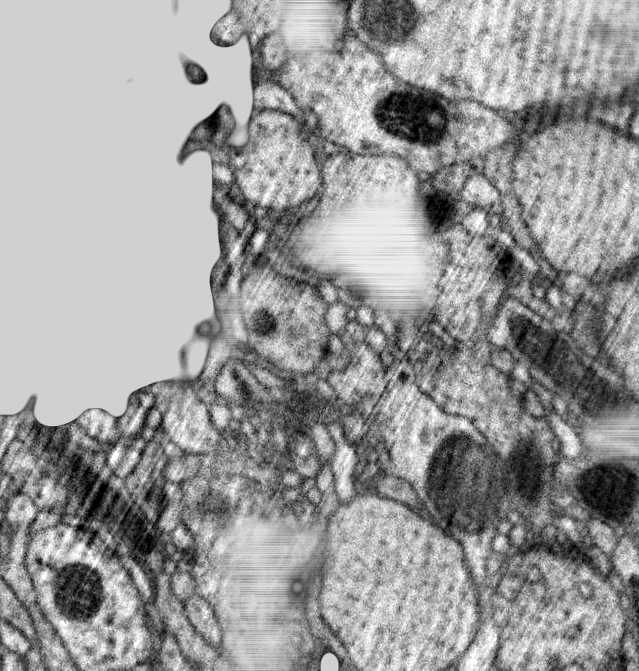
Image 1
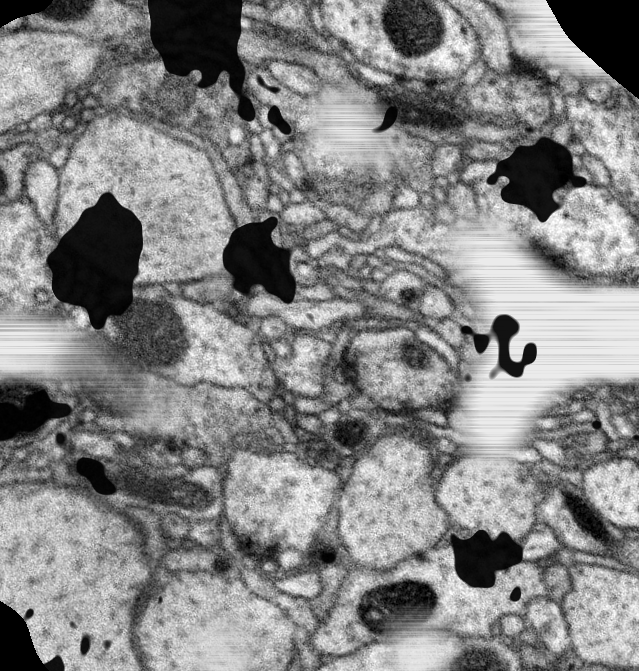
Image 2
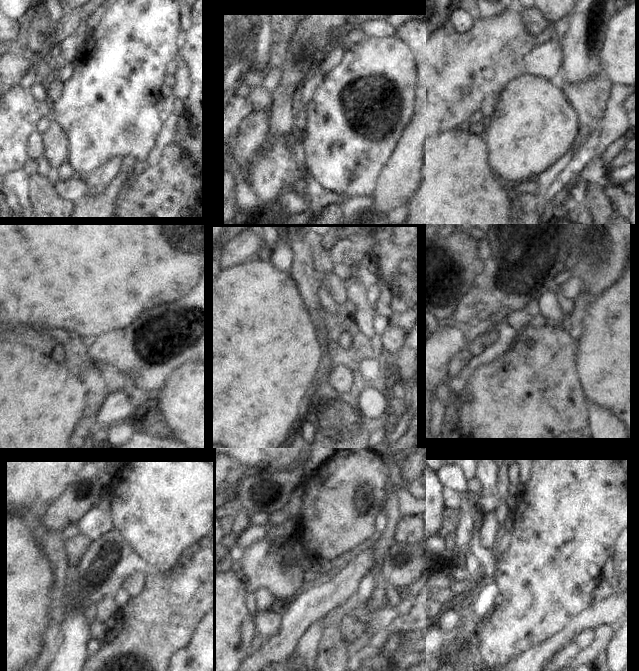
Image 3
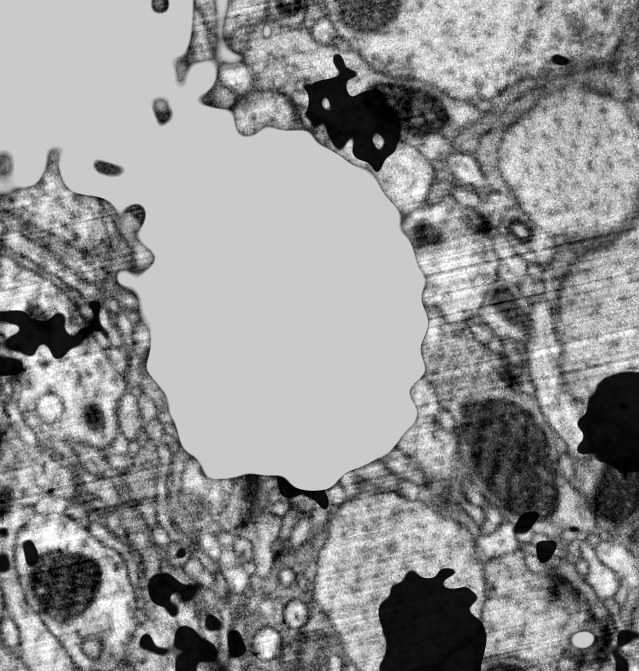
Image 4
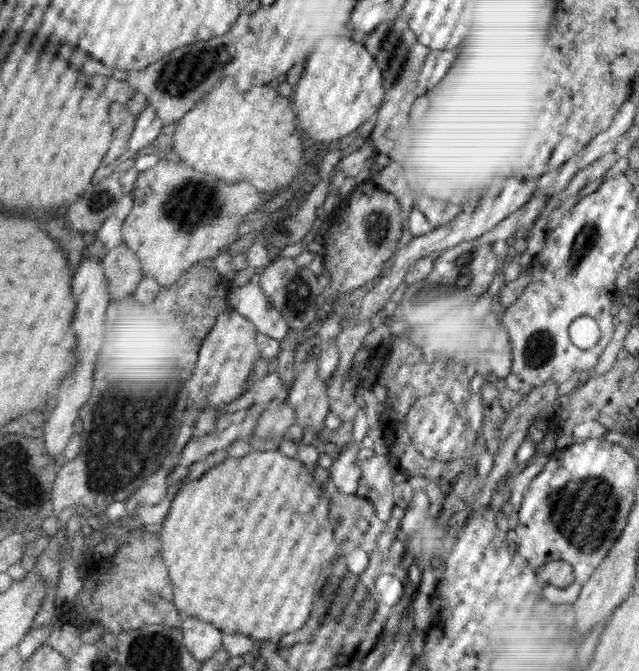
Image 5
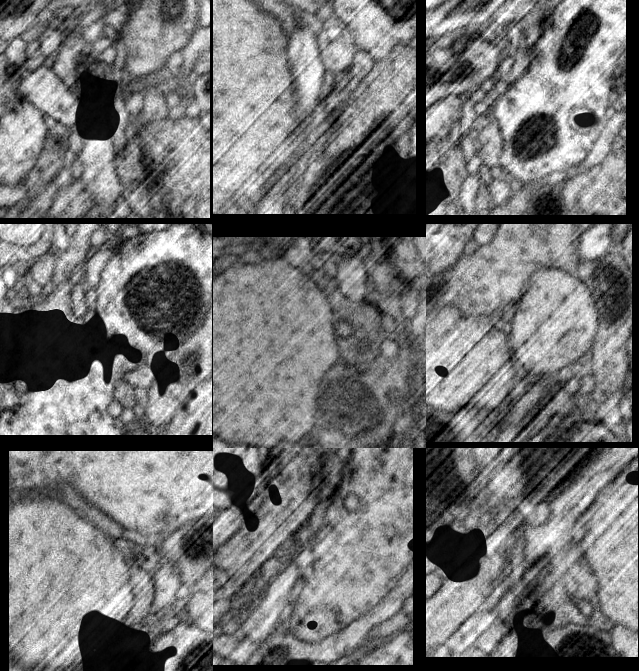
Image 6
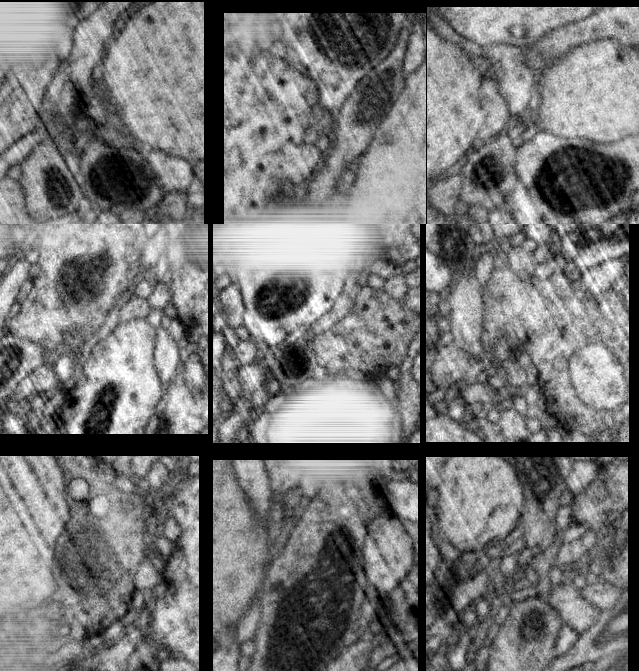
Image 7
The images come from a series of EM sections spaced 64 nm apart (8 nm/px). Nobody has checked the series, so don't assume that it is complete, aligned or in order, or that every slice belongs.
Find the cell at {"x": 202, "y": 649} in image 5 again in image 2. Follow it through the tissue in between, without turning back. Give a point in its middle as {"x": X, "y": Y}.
{"x": 42, "y": 182}

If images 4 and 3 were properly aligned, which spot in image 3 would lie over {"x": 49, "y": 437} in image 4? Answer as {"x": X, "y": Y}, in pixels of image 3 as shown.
{"x": 136, "y": 162}

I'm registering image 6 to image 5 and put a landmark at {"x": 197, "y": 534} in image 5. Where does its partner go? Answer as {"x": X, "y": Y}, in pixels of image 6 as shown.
{"x": 627, "y": 536}

